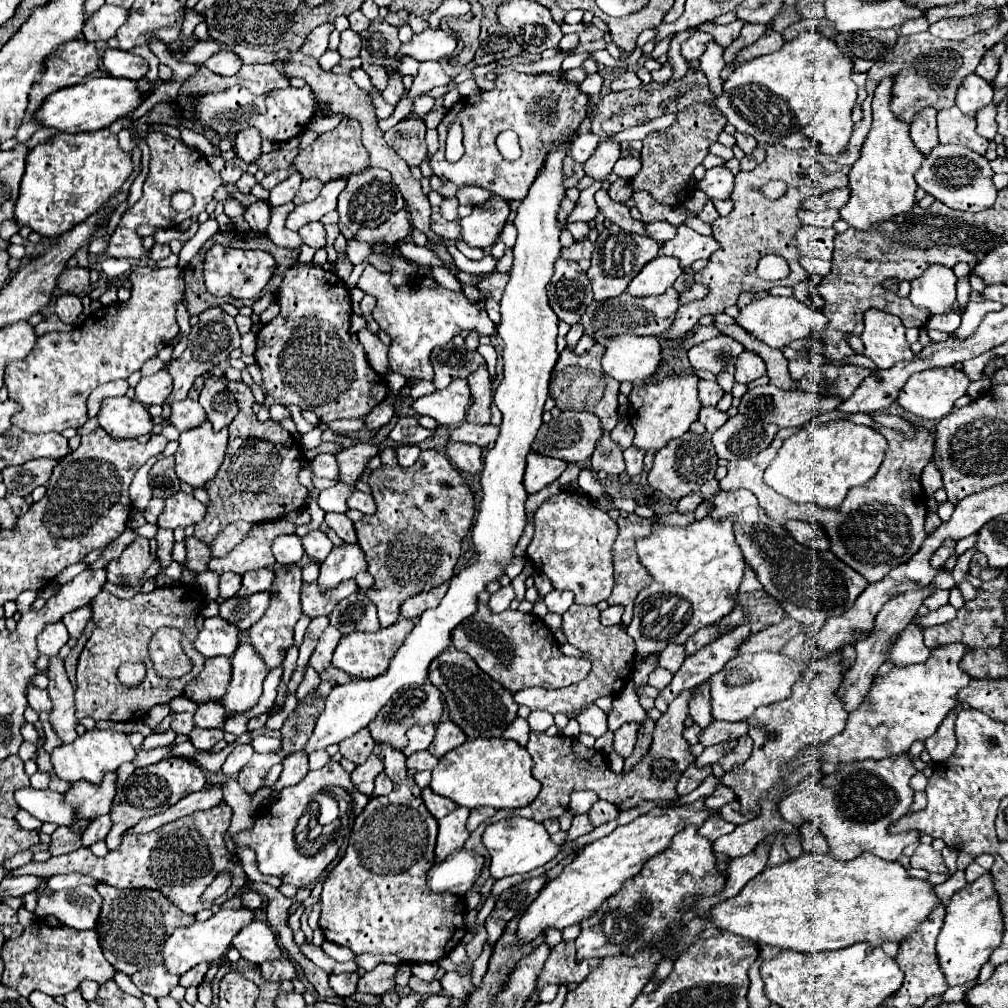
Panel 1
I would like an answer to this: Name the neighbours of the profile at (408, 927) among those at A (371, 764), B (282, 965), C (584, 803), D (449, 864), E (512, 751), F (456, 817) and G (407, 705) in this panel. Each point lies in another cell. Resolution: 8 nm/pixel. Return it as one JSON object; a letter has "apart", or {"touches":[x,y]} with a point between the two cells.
{"A":{"touches":[381,759]},"B":"apart","C":"apart","D":{"touches":[439,892]},"E":{"touches":[442,796]},"F":{"touches":[437,831]},"G":{"touches":[390,745]}}

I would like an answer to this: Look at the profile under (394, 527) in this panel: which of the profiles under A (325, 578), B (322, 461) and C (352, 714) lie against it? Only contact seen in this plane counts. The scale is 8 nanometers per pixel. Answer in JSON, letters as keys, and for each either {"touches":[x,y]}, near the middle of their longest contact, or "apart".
{"A":{"touches":[363,555]},"B":"apart","C":{"touches":[472,527]}}

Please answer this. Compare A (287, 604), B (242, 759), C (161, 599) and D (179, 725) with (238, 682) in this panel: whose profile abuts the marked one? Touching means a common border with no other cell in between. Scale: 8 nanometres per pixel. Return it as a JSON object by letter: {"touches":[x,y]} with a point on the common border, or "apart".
{"A":{"touches":[257,652]},"B":"apart","C":"apart","D":"apart"}

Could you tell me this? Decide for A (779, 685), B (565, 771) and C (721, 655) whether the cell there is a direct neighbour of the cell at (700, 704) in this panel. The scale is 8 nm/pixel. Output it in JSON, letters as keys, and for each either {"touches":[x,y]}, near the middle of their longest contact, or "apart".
{"A":{"touches":[709,701]},"B":{"touches":[688,703]},"C":{"touches":[700,683]}}

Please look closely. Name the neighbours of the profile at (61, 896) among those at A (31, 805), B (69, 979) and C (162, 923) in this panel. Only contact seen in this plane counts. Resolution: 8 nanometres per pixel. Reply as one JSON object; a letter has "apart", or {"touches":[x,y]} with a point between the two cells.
{"A":"apart","B":{"touches":[76,928]},"C":{"touches":[100,907]}}

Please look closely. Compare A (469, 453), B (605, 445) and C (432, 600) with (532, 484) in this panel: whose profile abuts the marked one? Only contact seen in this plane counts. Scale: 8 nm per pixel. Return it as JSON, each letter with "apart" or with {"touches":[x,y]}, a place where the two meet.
{"A":"apart","B":"apart","C":"apart"}

